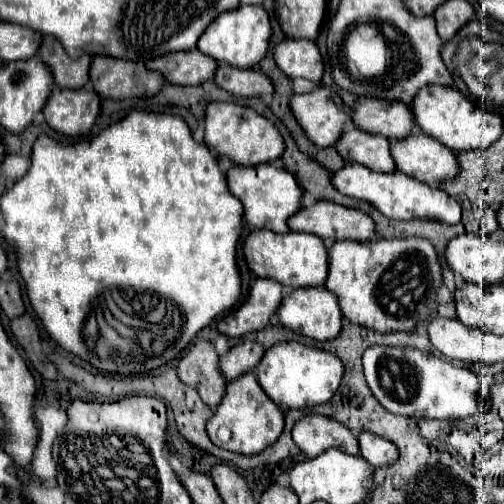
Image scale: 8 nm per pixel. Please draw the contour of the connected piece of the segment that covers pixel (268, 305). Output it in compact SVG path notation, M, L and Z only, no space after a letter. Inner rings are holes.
M258 278L252 284L246 302L236 312L228 314L218 324L218 330L230 338L238 338L248 332L266 328L272 316L276 314L276 308L280 306L282 294L284 294L284 286L280 282Z

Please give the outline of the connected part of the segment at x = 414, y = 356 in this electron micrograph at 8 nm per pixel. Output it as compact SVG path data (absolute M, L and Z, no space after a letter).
M372 346L364 352L362 362L372 394L386 410L394 414L458 420L476 414L476 408L482 404L484 410L492 406L490 392L476 372L470 368L458 368L434 354L420 352L418 348Z

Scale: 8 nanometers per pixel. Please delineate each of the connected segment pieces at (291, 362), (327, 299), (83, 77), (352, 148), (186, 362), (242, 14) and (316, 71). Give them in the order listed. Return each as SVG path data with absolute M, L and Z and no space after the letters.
M288 340L266 350L262 362L256 366L256 378L264 392L282 408L306 408L328 402L334 396L344 378L344 364L332 352Z
M320 286L320 288L296 288L290 294L286 294L286 298L282 300L282 306L278 310L278 318L280 324L294 330L294 332L302 332L308 338L316 338L316 340L332 340L342 332L342 312L340 312L340 304L336 304L336 296L332 296L332 292L328 292L328 288Z
M44 36L42 46L38 50L40 58L52 68L54 80L60 88L82 88L88 84L88 68L92 62L92 56L80 56L72 60L66 52L60 40L52 40L52 36Z
M352 126L340 136L336 150L348 162L364 164L376 172L394 172L396 164L392 164L392 152L388 152L388 144L388 138L372 136Z
M198 340L180 360L178 376L180 380L184 380L184 384L197 389L201 399L210 406L213 413L216 411L228 382L220 372L220 356L212 342Z
M240 4L232 12L222 12L200 36L198 48L204 54L210 54L218 62L228 62L240 68L256 66L268 52L268 44L272 38L272 24L266 8L262 4Z
M284 40L274 50L274 60L286 76L302 76L316 84L324 76L324 60L312 40Z

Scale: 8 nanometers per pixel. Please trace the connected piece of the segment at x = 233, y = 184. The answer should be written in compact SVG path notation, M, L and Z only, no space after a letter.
M256 164L252 168L246 166L230 168L226 178L230 192L244 204L244 216L248 224L258 228L268 228L278 234L290 232L288 218L300 210L300 200L304 196L304 188L294 172L282 166L278 168L274 164Z

